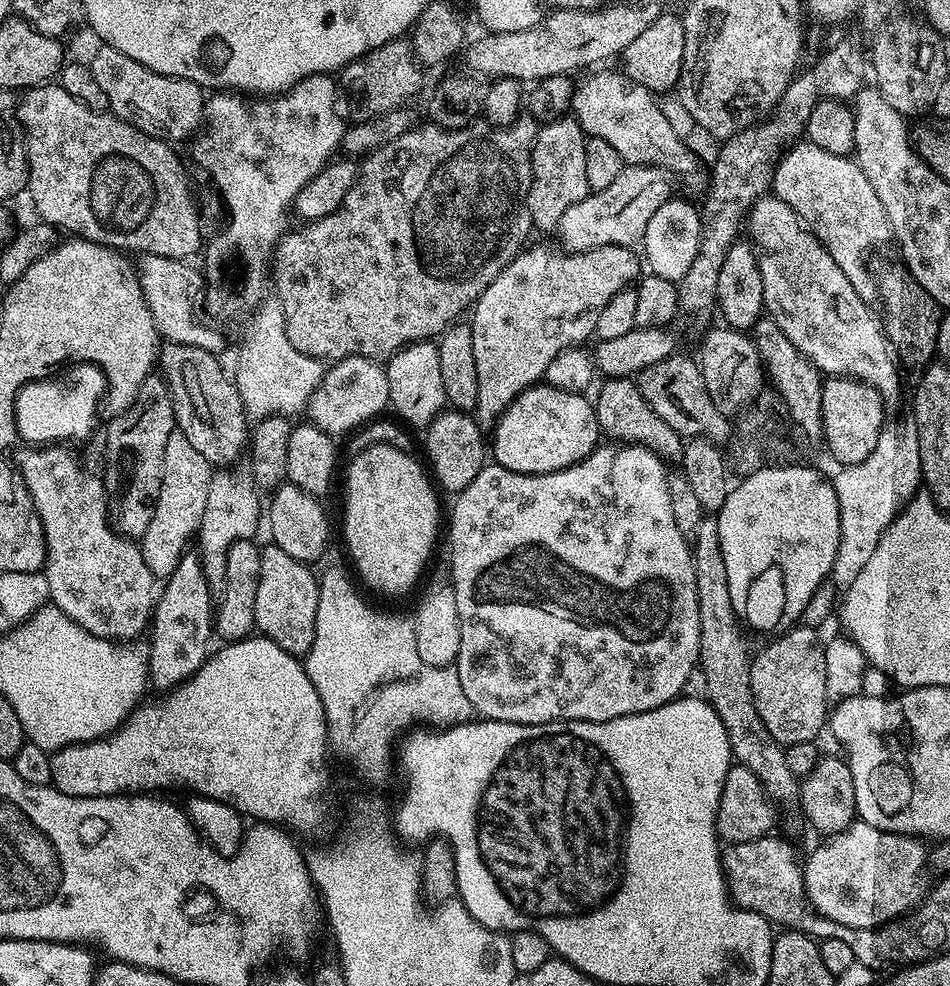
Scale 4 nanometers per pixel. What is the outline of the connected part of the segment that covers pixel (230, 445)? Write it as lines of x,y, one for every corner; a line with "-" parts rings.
168,342
158,353
158,368
168,386
178,431
208,464
224,470
229,467
227,464
239,458
243,448
245,451
250,438
250,418
233,377
224,373
223,366
216,359
213,353
201,348

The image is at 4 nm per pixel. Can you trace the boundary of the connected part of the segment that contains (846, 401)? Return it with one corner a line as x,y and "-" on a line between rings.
833,376
822,383
822,441
837,465
857,464
874,450
878,434
886,427
886,405
876,390
866,382

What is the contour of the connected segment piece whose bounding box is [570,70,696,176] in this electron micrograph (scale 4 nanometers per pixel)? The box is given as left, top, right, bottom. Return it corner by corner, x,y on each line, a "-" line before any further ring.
592,70
581,84
577,83
572,89
572,103
570,105
571,115
580,128
588,136
602,138
602,142
610,142
614,150
624,159
625,165
647,164
653,168
662,168
669,174
677,172
680,176
688,176
696,168
696,156
687,148
685,141
678,134
674,134
674,129
670,127
670,122
666,122
666,114
662,114
660,109
661,101
646,86
634,82
629,76
625,76
623,71
600,72
604,70

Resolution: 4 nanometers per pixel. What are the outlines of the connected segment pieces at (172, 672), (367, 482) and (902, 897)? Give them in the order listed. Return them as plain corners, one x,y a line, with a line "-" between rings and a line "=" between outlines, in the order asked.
185,554
178,562
178,566
174,566
165,584
168,585
161,592
159,589
154,600
150,621
152,641
147,641
146,647
148,649
148,679
151,687
171,690
176,685
189,680
204,665
210,655
208,639
213,639
214,636
214,592
204,573
204,565
201,564
199,555
196,554
=
388,443
372,444
351,457
348,477
344,480
344,540
348,543
348,552
356,563
357,574
374,591
388,596
408,592
419,582
436,544
436,531
442,528
437,489
425,465
420,465
415,458
413,453
404,453
=
856,818
852,821
848,828
841,830
836,835
829,835
827,838
821,839
821,844
813,850
808,856
808,861
803,861
804,869
804,889
808,895
808,903
812,909
818,914
822,914
826,918
830,918
834,922
838,922
842,926
850,926
851,928
875,928
878,929
883,924
891,924
899,921
905,914
911,913
925,899
926,887
924,888
924,870
929,867
928,854
929,849
920,845
923,844
917,837
903,836
902,834
894,834
886,830
878,830
878,826
870,826
866,821

